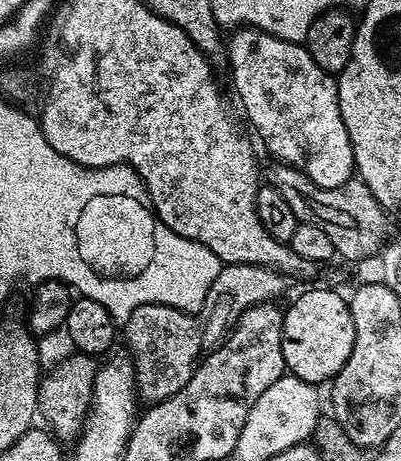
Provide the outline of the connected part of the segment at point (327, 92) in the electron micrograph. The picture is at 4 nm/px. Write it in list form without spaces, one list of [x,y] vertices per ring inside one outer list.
[[[240,27],[233,33],[236,34],[232,38],[229,36],[226,41],[226,69],[232,72],[232,85],[240,96],[240,105],[249,123],[256,128],[257,135],[264,140],[265,147],[276,159],[308,176],[318,187],[340,187],[352,179],[356,160],[346,123],[342,119],[337,78],[322,71],[322,67],[310,59],[303,44],[283,41],[251,27]]]

